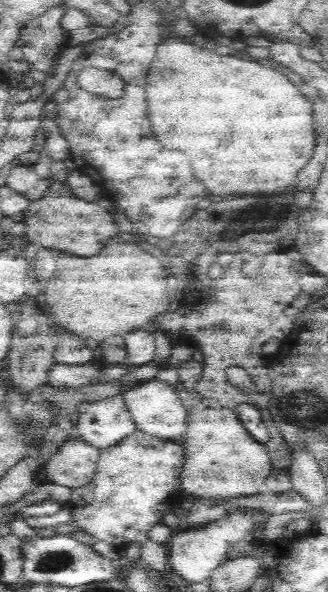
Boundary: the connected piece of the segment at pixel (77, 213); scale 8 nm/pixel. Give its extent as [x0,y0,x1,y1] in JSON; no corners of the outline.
[23,181,120,257]

